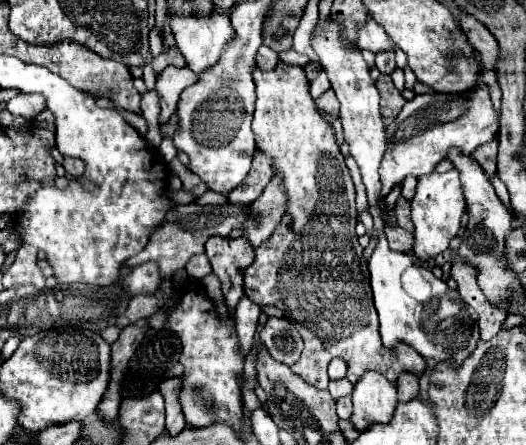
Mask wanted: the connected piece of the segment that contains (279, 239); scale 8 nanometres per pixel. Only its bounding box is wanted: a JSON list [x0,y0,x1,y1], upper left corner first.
[244,61,426,389]

